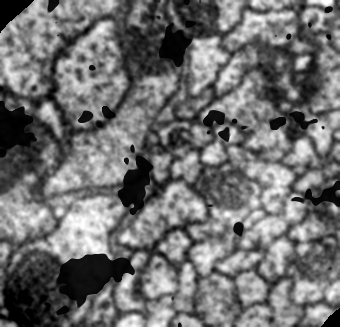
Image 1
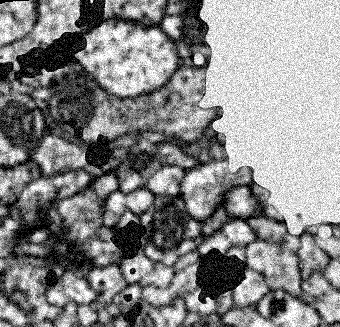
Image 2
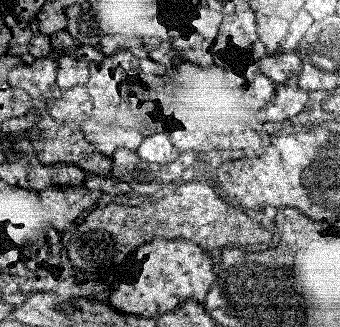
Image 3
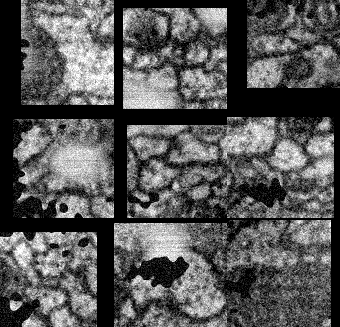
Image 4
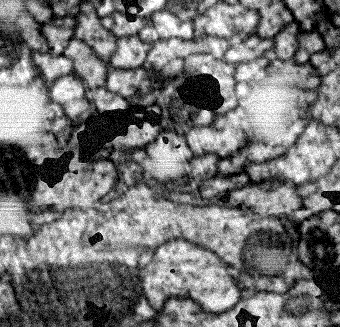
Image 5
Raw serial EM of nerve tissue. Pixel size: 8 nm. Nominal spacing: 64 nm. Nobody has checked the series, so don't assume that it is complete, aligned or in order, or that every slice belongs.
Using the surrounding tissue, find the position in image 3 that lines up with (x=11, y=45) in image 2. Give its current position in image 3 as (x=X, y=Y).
(x=57, y=326)

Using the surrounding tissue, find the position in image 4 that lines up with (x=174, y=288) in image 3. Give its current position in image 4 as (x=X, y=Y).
(x=165, y=292)

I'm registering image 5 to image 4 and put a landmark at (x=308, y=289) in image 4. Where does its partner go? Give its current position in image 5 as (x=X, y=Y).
(x=104, y=287)

